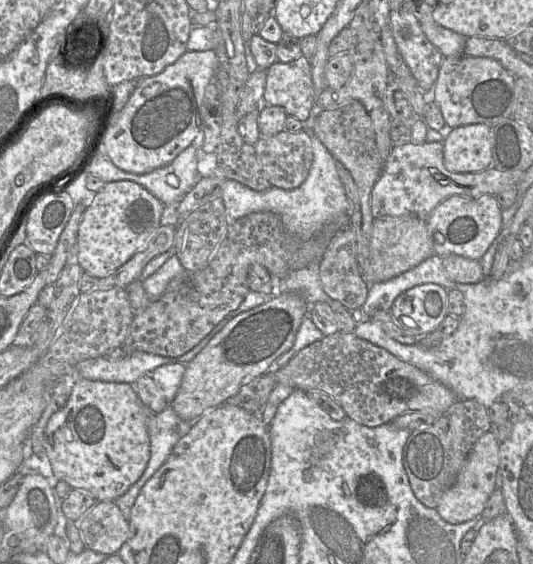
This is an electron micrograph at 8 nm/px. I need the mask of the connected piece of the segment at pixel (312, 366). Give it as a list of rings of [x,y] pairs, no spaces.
[[[337,331],[334,334],[324,336],[323,339],[301,349],[281,369],[271,371],[278,384],[285,384],[293,389],[303,391],[323,391],[342,407],[348,418],[367,427],[377,427],[390,423],[394,418],[404,413],[422,409],[437,410],[442,415],[457,400],[449,388],[434,380],[427,373],[401,361],[386,349],[357,337],[353,332]]]

